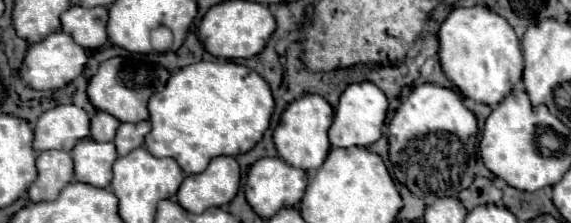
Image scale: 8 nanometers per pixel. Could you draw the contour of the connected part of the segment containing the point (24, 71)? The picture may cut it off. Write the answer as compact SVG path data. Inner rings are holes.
M59 31L59 33L51 33L51 37L31 45L27 49L27 55L23 59L23 65L21 65L21 79L37 89L37 91L49 91L49 89L61 89L65 87L67 83L71 83L75 77L81 75L83 67L87 63L87 53L83 47L75 45L75 41L71 41L71 37L67 37L67 33Z

